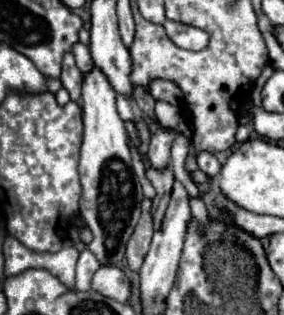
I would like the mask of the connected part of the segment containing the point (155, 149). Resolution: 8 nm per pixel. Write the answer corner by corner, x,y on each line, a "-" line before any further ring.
158,127
158,131
150,139
150,151
148,151
150,165
162,169
162,165
168,165
170,163
172,139
174,139
174,131
164,129
164,127

